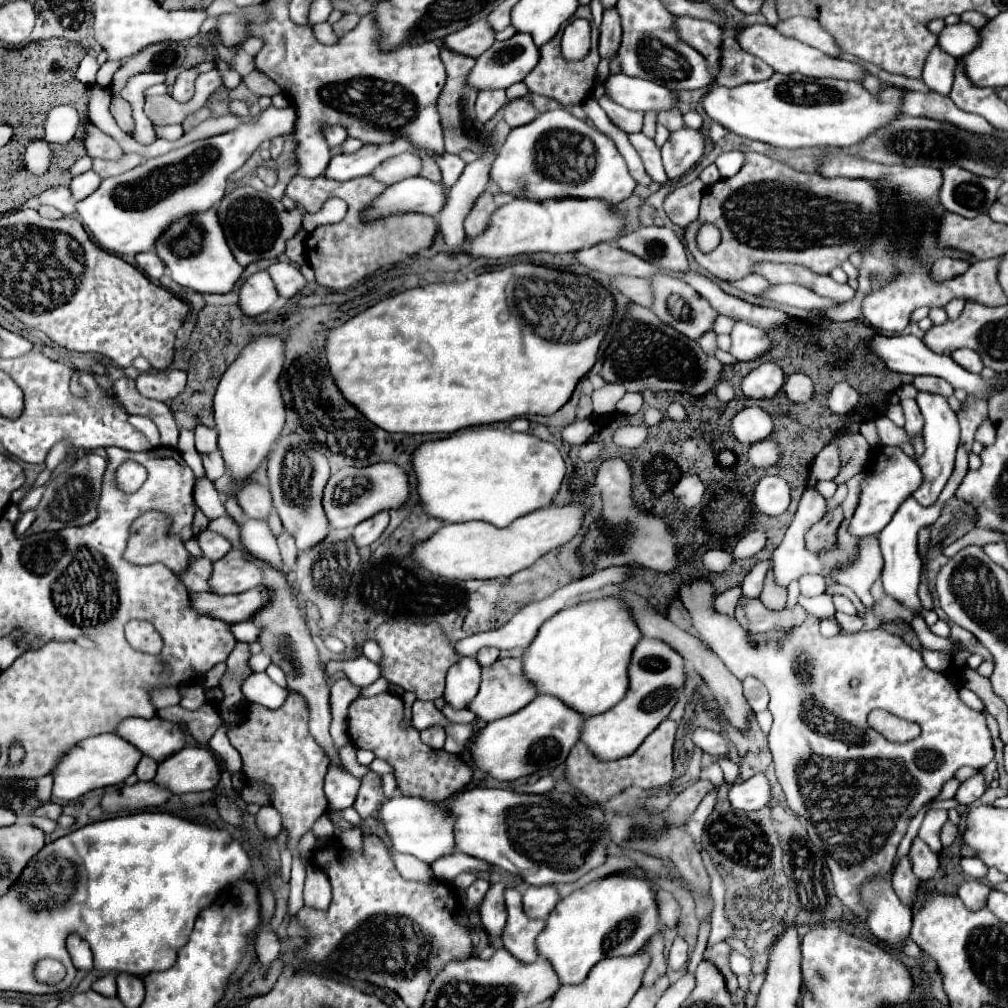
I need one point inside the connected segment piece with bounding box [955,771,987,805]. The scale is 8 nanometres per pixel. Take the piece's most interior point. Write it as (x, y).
(973, 788)

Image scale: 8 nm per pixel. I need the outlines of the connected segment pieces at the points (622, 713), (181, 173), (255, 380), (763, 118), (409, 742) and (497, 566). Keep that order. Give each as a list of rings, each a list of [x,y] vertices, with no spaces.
[[[641,639],[631,655],[629,663],[629,689],[625,697],[609,711],[585,719],[581,727],[579,741],[589,747],[589,751],[599,761],[615,761],[619,757],[631,755],[645,737],[667,719],[669,711],[679,699],[679,689],[685,683],[685,663],[667,643],[657,639]]]
[[[267,107],[257,123],[239,125],[235,131],[215,135],[203,141],[189,143],[167,155],[145,161],[143,165],[103,179],[99,189],[77,203],[77,213],[99,247],[117,255],[137,255],[151,251],[157,237],[179,217],[189,213],[201,213],[217,207],[225,195],[225,185],[231,173],[247,163],[253,151],[265,139],[275,135],[289,135],[295,125],[295,109]]]
[[[259,335],[251,341],[223,373],[213,399],[219,451],[235,481],[247,479],[269,455],[285,423],[285,399],[279,377],[285,365],[285,339]]]
[[[775,73],[767,81],[743,83],[739,87],[709,87],[701,97],[705,113],[725,129],[755,141],[775,147],[847,147],[875,129],[887,125],[897,117],[901,91],[897,87],[883,87],[877,99],[869,91],[851,81],[839,79],[811,79],[805,75]]]
[[[389,691],[373,697],[359,697],[349,705],[347,733],[355,747],[371,749],[375,757],[387,761],[395,769],[395,779],[403,795],[423,797],[435,803],[453,797],[471,781],[471,767],[463,763],[459,755],[427,747],[413,725],[403,727],[403,713],[401,697],[393,697]]]
[[[579,505],[543,507],[529,515],[515,519],[509,527],[495,527],[485,521],[467,521],[443,525],[431,539],[415,545],[415,563],[447,579],[495,579],[509,577],[525,567],[531,567],[541,555],[557,549],[573,539],[581,527],[583,509]]]

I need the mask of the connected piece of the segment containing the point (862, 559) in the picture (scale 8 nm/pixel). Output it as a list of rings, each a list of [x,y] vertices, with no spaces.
[[[871,535],[861,543],[857,561],[851,567],[833,573],[833,577],[837,583],[851,587],[857,595],[863,595],[869,591],[881,569],[883,569],[883,557],[879,551],[879,541],[875,535]]]

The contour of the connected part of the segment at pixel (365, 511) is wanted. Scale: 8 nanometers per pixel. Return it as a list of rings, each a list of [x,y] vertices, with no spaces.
[[[375,463],[369,467],[345,467],[329,477],[323,489],[323,509],[329,519],[329,527],[355,527],[363,519],[379,511],[389,511],[405,505],[409,495],[409,481],[401,467],[393,463]]]

